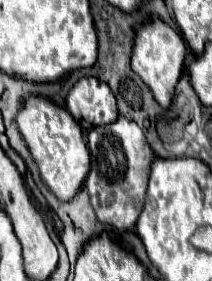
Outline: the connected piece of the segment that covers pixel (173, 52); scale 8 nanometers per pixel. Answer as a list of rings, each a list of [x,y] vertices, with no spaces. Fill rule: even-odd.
[[[153,19],[149,23],[139,25],[139,29],[135,29],[131,67],[141,77],[141,81],[153,91],[159,105],[165,107],[165,109],[169,109],[175,85],[177,85],[179,77],[181,77],[185,53],[187,53],[187,45],[185,45],[183,37],[173,27],[163,23],[161,19]]]

